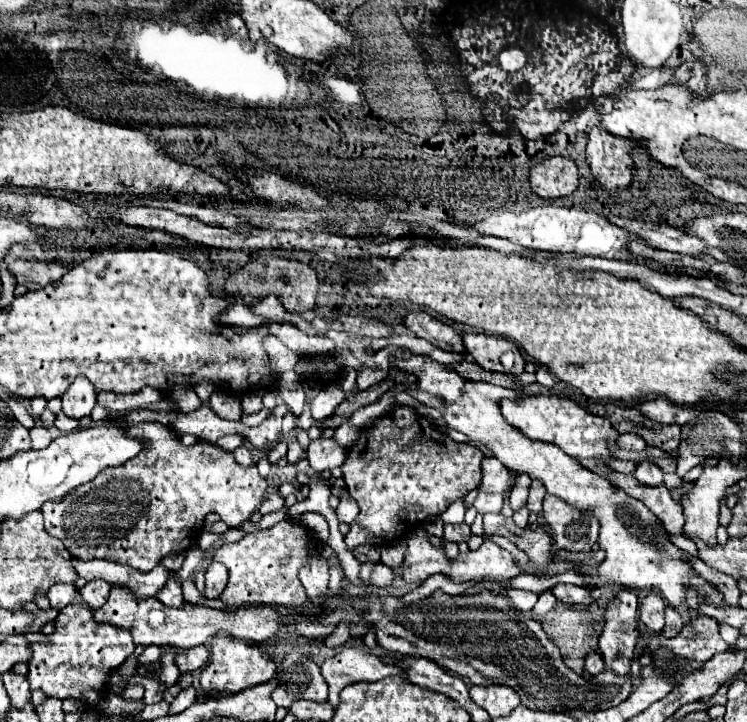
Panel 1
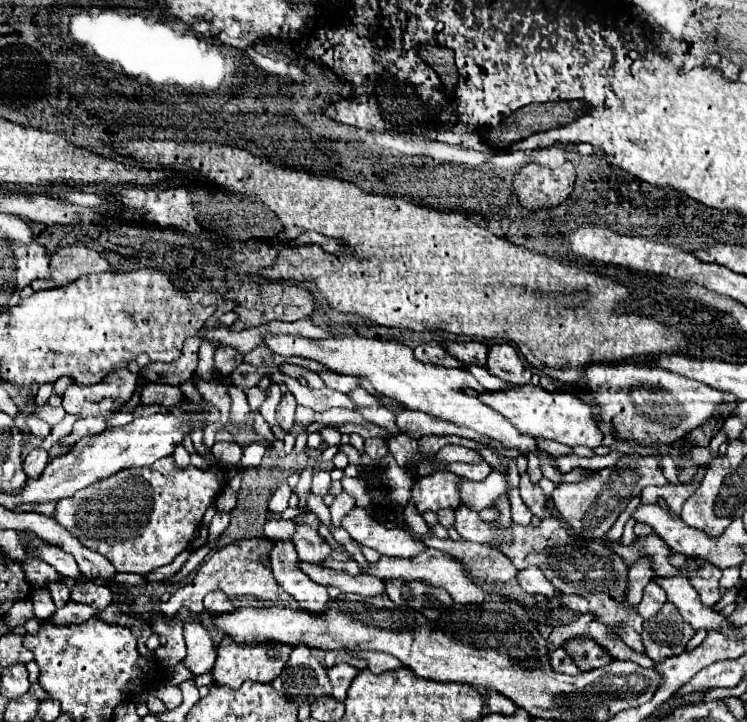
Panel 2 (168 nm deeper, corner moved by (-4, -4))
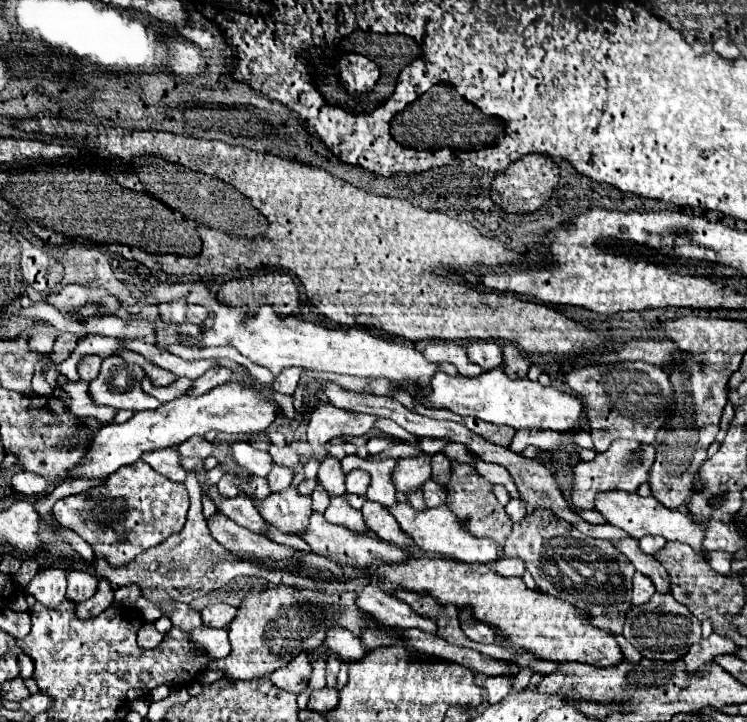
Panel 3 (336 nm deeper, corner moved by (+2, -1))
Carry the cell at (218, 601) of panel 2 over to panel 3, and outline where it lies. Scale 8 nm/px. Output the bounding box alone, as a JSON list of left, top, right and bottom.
[202,604,236,628]

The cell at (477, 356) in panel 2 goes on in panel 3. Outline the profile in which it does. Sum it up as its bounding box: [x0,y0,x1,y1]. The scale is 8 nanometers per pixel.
[468,340,502,370]

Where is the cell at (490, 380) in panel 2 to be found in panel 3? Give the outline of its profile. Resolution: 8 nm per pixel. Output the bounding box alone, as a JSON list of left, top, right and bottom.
[422,340,482,378]

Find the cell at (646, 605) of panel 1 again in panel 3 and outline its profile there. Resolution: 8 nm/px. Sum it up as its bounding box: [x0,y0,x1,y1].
[632,572,656,606]

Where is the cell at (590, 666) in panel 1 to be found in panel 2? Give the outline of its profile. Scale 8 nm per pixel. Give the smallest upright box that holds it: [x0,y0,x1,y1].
[564,637,612,671]

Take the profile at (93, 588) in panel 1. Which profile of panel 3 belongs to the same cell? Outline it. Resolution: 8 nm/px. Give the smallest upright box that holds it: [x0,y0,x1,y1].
[66,570,98,604]

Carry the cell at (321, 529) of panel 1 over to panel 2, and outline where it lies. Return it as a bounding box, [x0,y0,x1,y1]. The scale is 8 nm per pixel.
[330,493,354,527]

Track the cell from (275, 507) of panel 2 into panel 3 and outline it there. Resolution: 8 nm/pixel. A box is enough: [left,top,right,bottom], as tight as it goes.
[268,466,292,494]

